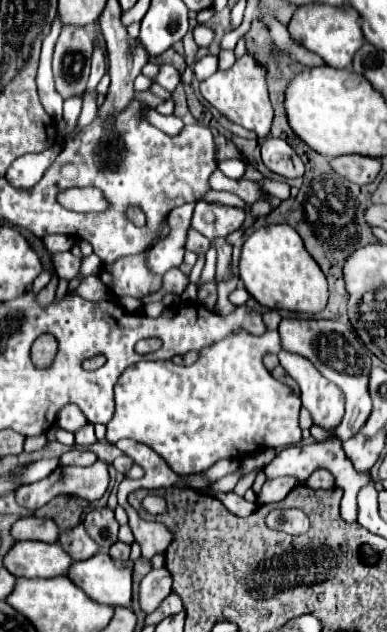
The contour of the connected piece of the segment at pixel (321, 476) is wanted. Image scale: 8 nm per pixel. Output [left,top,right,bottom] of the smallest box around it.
[307,469,335,489]

